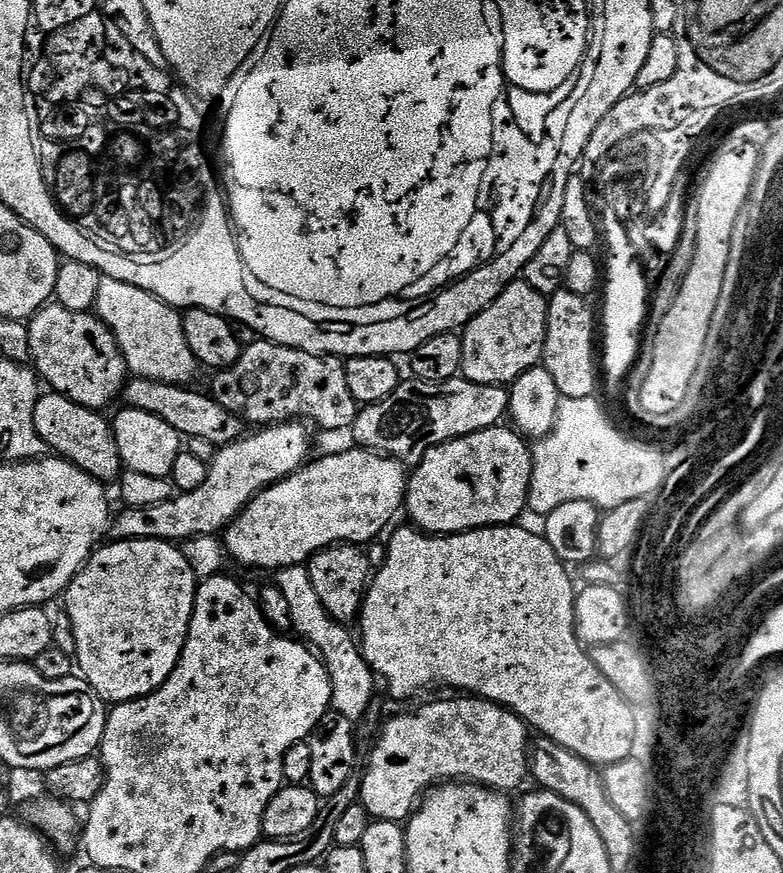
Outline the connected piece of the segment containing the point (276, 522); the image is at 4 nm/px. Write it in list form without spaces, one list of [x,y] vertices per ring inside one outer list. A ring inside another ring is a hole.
[[[357,446],[350,447],[349,452],[336,452],[333,456],[324,456],[321,460],[313,459],[311,462],[305,463],[303,468],[296,469],[295,472],[289,473],[282,480],[277,480],[275,484],[261,489],[255,496],[249,500],[248,504],[241,509],[240,513],[234,520],[227,525],[224,536],[224,548],[237,560],[240,564],[253,564],[256,568],[272,568],[271,570],[279,570],[282,568],[294,568],[303,565],[316,552],[322,551],[323,548],[330,548],[333,544],[355,544],[357,546],[367,545],[367,540],[372,540],[388,523],[392,520],[392,515],[396,511],[401,511],[404,504],[404,494],[406,491],[406,468],[399,459],[393,459],[388,455],[380,455],[379,452],[369,451],[367,448]]]

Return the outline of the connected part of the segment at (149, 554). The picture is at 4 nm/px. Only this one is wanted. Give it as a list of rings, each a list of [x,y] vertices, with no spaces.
[[[118,540],[106,544],[97,547],[92,555],[84,561],[83,567],[68,583],[62,596],[62,603],[70,614],[70,622],[74,630],[74,642],[76,643],[74,660],[78,665],[79,675],[87,680],[89,686],[99,694],[101,700],[115,706],[124,704],[127,700],[138,700],[141,696],[149,696],[151,692],[155,692],[163,684],[165,678],[172,672],[180,657],[180,649],[184,647],[184,636],[188,632],[192,606],[196,601],[198,576],[192,573],[194,566],[184,557],[183,551],[175,543],[167,540]]]

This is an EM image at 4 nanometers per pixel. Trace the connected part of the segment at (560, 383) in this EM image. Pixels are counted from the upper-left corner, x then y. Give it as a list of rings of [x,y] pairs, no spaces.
[[[567,290],[547,297],[548,317],[544,330],[542,366],[554,378],[561,397],[586,398],[596,396],[598,378],[598,320],[585,297]]]

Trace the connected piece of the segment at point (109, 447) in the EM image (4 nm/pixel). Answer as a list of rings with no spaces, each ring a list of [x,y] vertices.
[[[48,390],[38,396],[34,406],[34,430],[44,439],[45,444],[55,455],[69,460],[71,464],[78,466],[83,472],[94,477],[95,480],[101,482],[115,481],[122,468],[120,455],[116,449],[116,443],[112,441],[112,430],[109,421],[107,419],[103,420],[100,416],[103,415],[97,409],[75,404],[70,398]]]

